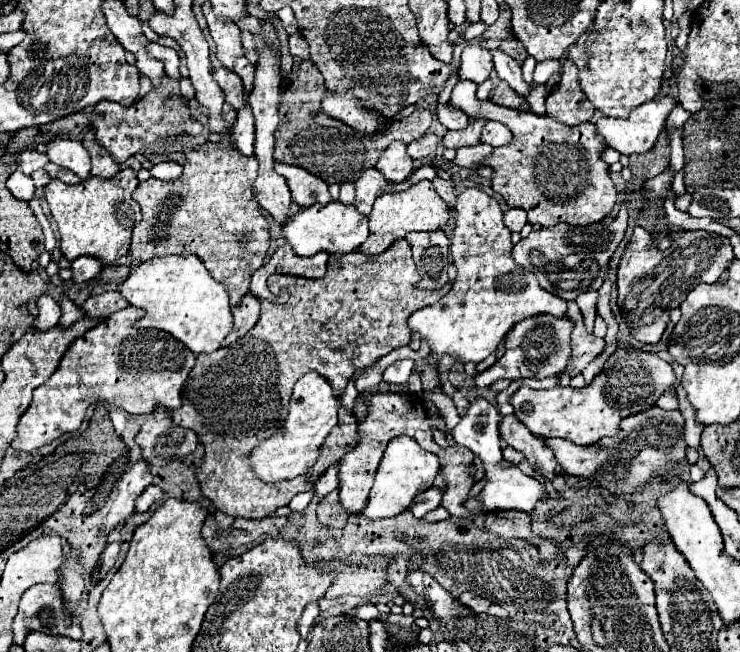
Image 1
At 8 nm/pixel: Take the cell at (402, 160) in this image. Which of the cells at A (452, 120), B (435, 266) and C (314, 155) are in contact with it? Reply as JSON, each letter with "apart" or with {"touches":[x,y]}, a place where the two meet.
{"A":"apart","B":"apart","C":{"touches":[387,146]}}

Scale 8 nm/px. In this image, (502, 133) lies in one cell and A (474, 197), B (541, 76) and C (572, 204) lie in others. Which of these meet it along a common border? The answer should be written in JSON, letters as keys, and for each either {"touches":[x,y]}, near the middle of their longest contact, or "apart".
{"A":"apart","B":"apart","C":{"touches":[507,128]}}

